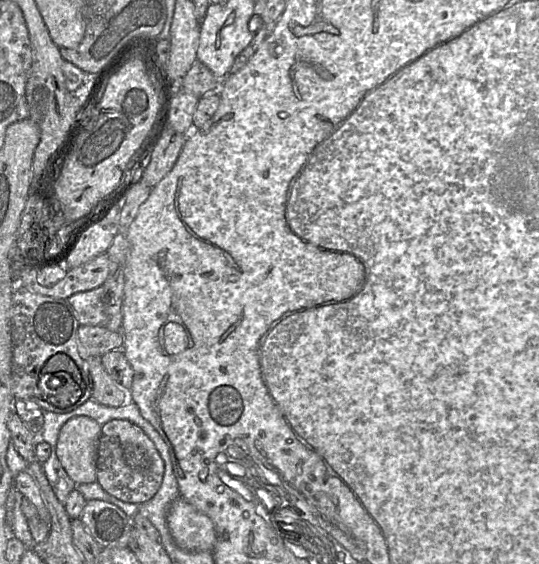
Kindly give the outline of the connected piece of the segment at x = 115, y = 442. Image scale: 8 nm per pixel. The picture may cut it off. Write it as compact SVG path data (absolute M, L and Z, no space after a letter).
M113 419L101 427L96 461L96 481L110 495L135 505L146 503L159 490L164 461L154 443L137 425L128 420Z

